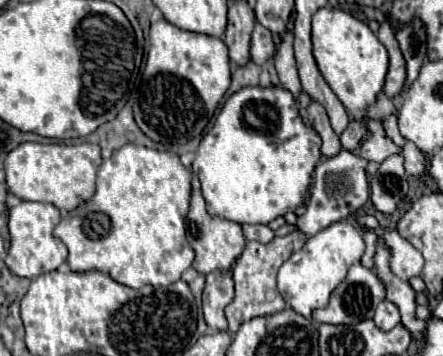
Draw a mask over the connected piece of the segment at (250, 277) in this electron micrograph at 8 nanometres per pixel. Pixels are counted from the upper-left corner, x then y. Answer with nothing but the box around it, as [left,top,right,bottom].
[224,232,304,332]

